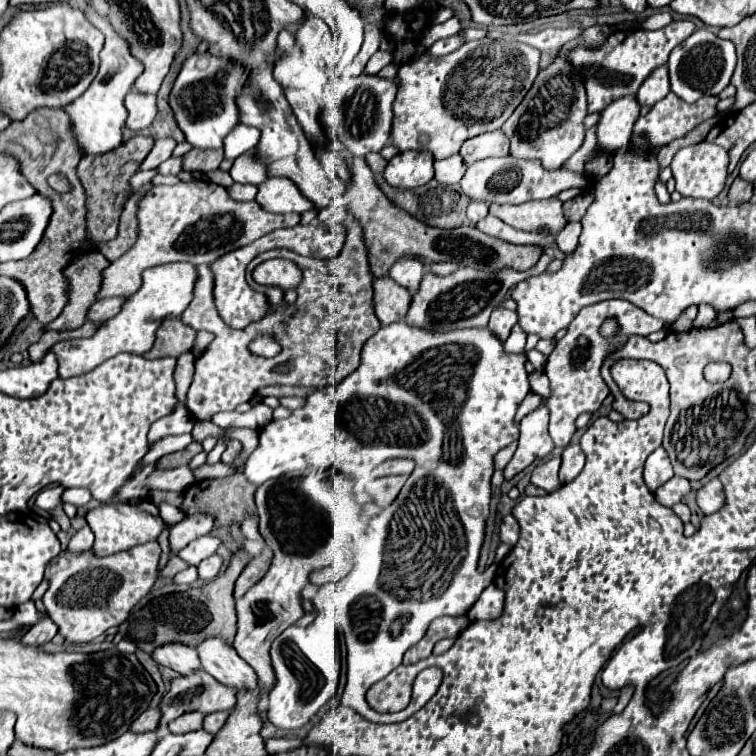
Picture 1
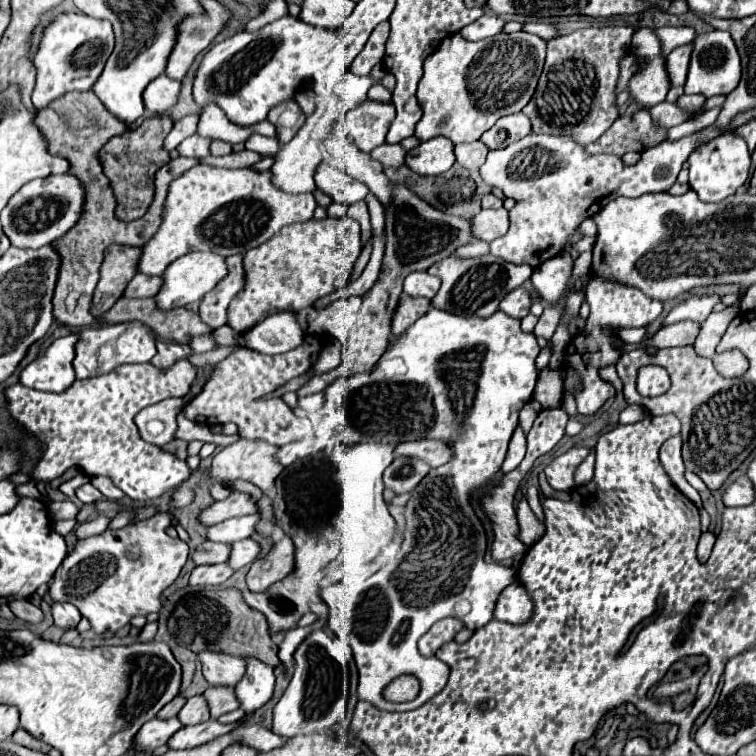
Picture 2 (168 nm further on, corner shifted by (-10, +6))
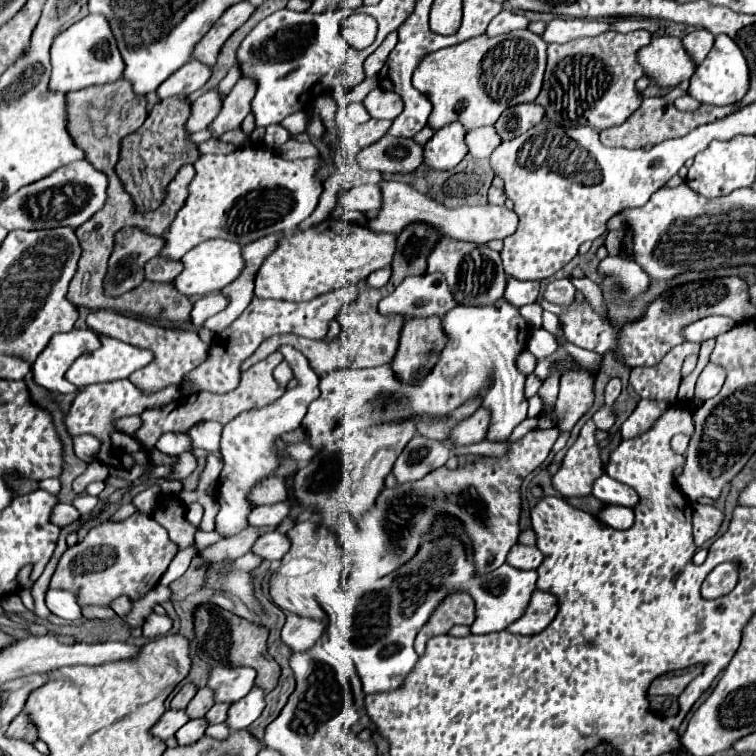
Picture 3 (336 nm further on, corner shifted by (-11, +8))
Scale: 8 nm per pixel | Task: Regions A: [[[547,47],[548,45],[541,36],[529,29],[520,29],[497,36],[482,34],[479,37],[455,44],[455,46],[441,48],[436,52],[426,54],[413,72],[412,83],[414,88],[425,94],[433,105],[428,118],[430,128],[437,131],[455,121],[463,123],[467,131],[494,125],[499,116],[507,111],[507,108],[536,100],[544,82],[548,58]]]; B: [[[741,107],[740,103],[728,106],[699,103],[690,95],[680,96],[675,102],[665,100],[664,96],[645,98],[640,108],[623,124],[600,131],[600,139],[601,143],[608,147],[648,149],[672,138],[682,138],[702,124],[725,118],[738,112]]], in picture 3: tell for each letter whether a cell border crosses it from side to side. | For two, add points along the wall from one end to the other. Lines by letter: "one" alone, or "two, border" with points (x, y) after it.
A: one
B: two, border (674, 102), (682, 110), (693, 110), (700, 105)

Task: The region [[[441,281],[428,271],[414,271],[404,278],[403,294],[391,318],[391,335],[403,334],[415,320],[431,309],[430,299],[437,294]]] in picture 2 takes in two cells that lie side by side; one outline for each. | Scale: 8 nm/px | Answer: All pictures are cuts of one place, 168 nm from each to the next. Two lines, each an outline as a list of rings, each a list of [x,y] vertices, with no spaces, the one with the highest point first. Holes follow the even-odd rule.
[[[414,271],[404,278],[403,294],[432,299],[437,294],[441,281],[428,271]]]
[[[402,294],[391,318],[391,335],[396,337],[403,334],[403,331],[426,314],[428,309],[431,309],[430,299]]]

